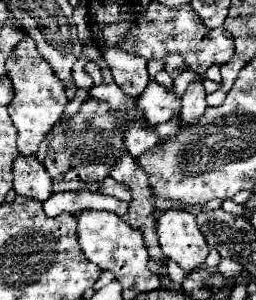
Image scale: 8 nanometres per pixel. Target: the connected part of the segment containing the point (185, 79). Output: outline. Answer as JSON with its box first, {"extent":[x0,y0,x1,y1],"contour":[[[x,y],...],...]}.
{"extent":[173,70,195,96],"contour":[[[187,70],[187,72],[183,72],[181,76],[177,76],[173,80],[173,90],[175,90],[177,96],[183,96],[183,90],[187,90],[187,86],[191,84],[191,78],[195,78],[195,72]]]}

